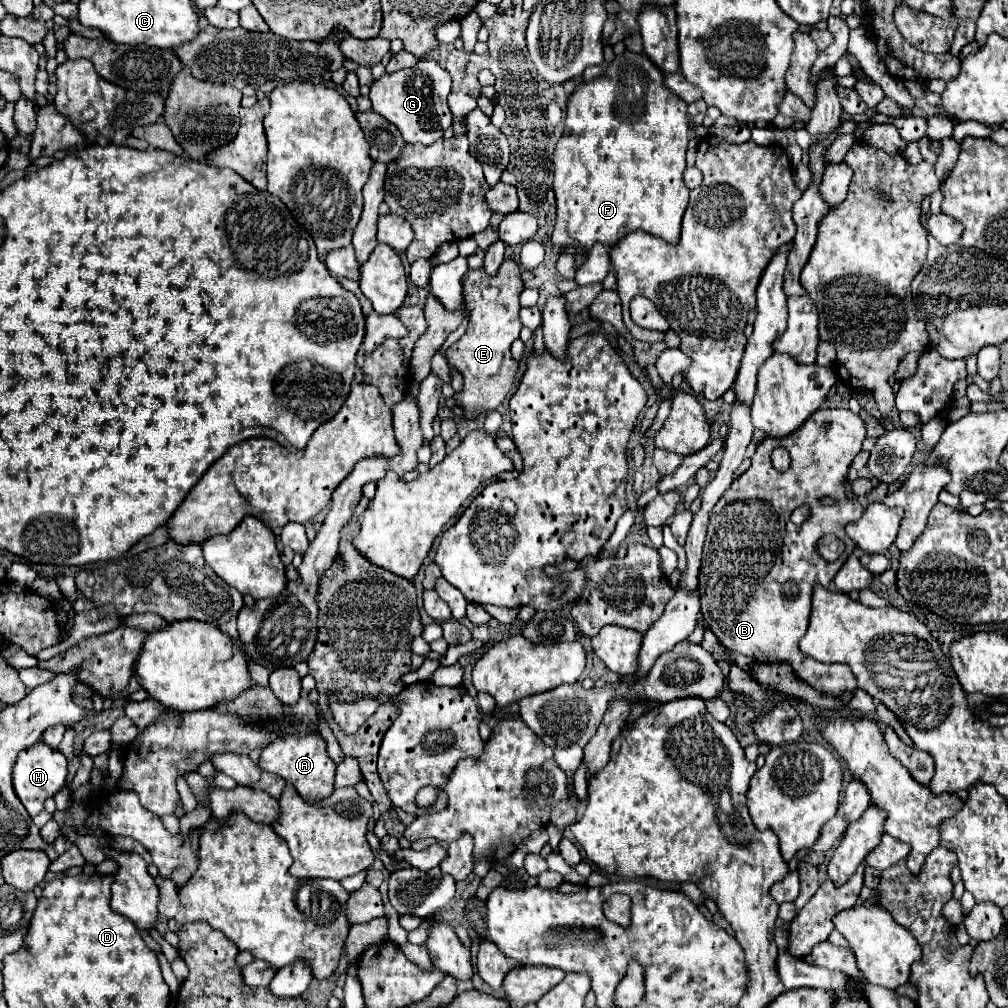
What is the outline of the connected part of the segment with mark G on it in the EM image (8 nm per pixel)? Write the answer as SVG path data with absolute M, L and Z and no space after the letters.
M418 60L416 66L408 70L400 70L394 74L386 74L380 80L374 80L370 86L372 110L384 116L390 124L394 124L406 144L432 144L442 138L444 130L450 126L450 108L446 98L450 94L450 74L436 60Z

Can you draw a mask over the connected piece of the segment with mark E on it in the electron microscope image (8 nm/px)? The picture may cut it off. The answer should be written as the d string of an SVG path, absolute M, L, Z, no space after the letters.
M504 260L496 276L488 276L482 268L468 270L464 276L464 300L470 320L460 340L446 350L446 360L464 376L462 392L456 392L452 398L464 410L464 418L468 420L476 420L478 416L496 410L512 388L518 362L510 354L510 344L518 338L522 328L518 316L518 294L522 290L520 266L514 260Z

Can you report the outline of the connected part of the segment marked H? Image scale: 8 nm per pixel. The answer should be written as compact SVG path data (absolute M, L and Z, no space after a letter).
M38 742L38 744L26 748L24 752L20 752L16 766L14 766L14 774L12 774L12 784L14 784L16 796L20 798L20 802L24 804L24 808L28 810L30 816L36 816L38 812L42 812L44 800L54 796L56 792L60 792L66 786L66 774L68 774L66 766L68 766L68 762L66 762L64 754L60 750L52 750L44 742Z

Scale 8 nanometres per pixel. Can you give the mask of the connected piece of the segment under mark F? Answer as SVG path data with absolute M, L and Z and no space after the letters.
M628 48L614 56L602 76L576 86L568 98L564 134L554 152L552 190L558 200L554 246L562 250L566 244L572 244L576 248L576 264L580 264L594 242L612 246L634 230L664 238L668 244L680 240L680 222L690 192L682 180L688 144L686 108L688 104L664 84L664 72L644 52L638 54Z

